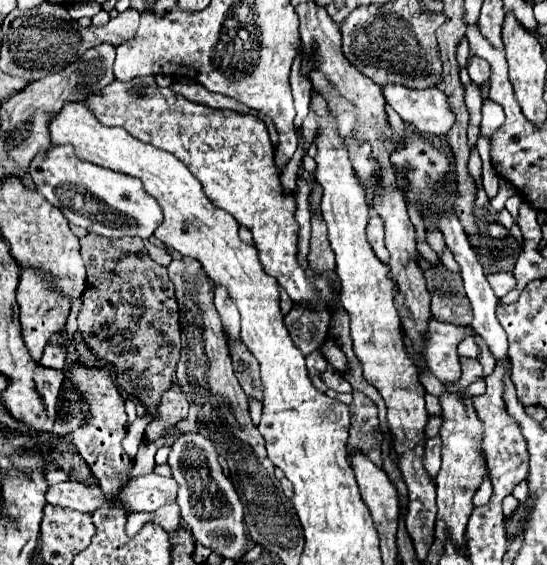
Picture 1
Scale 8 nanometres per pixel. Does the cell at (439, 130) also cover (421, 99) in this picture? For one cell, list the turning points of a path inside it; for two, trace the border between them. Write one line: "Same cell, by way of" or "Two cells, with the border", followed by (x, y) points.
Same cell, by way of (439, 129)

